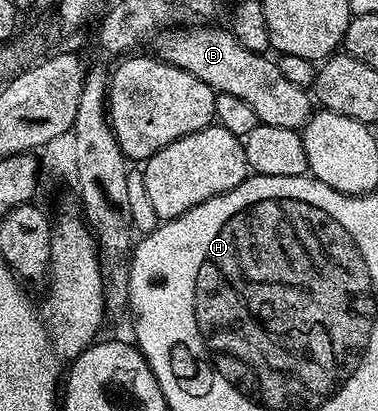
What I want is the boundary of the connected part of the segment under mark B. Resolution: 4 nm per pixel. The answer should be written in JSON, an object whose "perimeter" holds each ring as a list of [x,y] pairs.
{"perimeter":[[[190,23],[185,27],[167,27],[153,38],[153,45],[153,52],[159,59],[196,75],[196,79],[208,83],[208,87],[212,87],[215,94],[227,93],[236,95],[236,99],[244,99],[244,103],[248,103],[248,107],[252,107],[252,111],[256,111],[259,122],[263,125],[301,130],[302,126],[310,120],[311,94],[305,89],[296,87],[296,83],[291,83],[281,73],[277,60],[273,56],[270,58],[270,55],[266,53],[257,53],[244,47],[234,38],[234,34],[229,28],[217,29],[214,23]]]}

